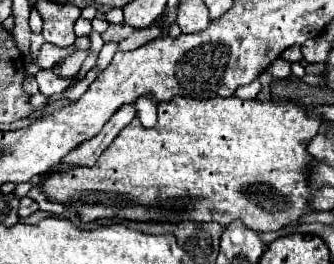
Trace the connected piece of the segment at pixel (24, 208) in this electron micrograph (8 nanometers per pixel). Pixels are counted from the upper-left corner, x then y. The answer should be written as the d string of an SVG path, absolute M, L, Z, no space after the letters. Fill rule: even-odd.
M21 198L21 202L19 202L19 216L21 218L27 218L27 216L31 216L33 212L37 212L39 210L39 206L37 206L37 202L33 202L31 198Z

